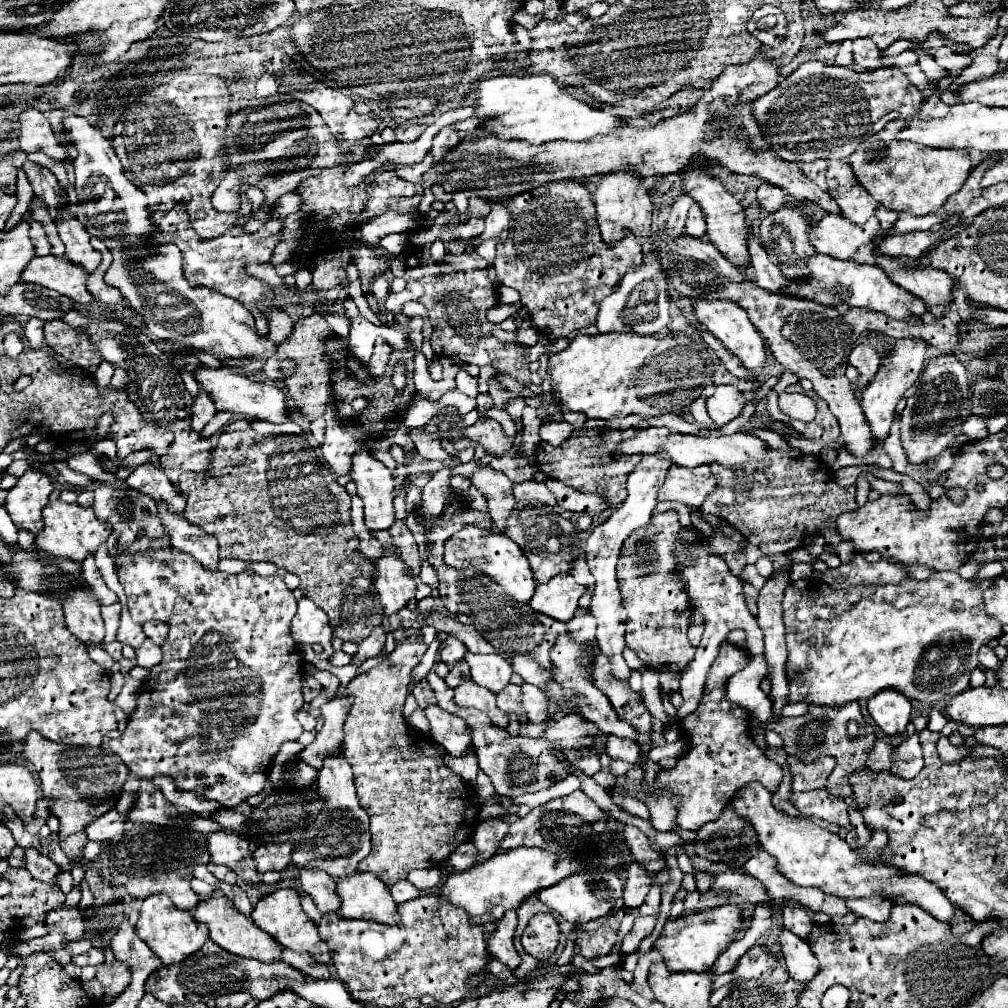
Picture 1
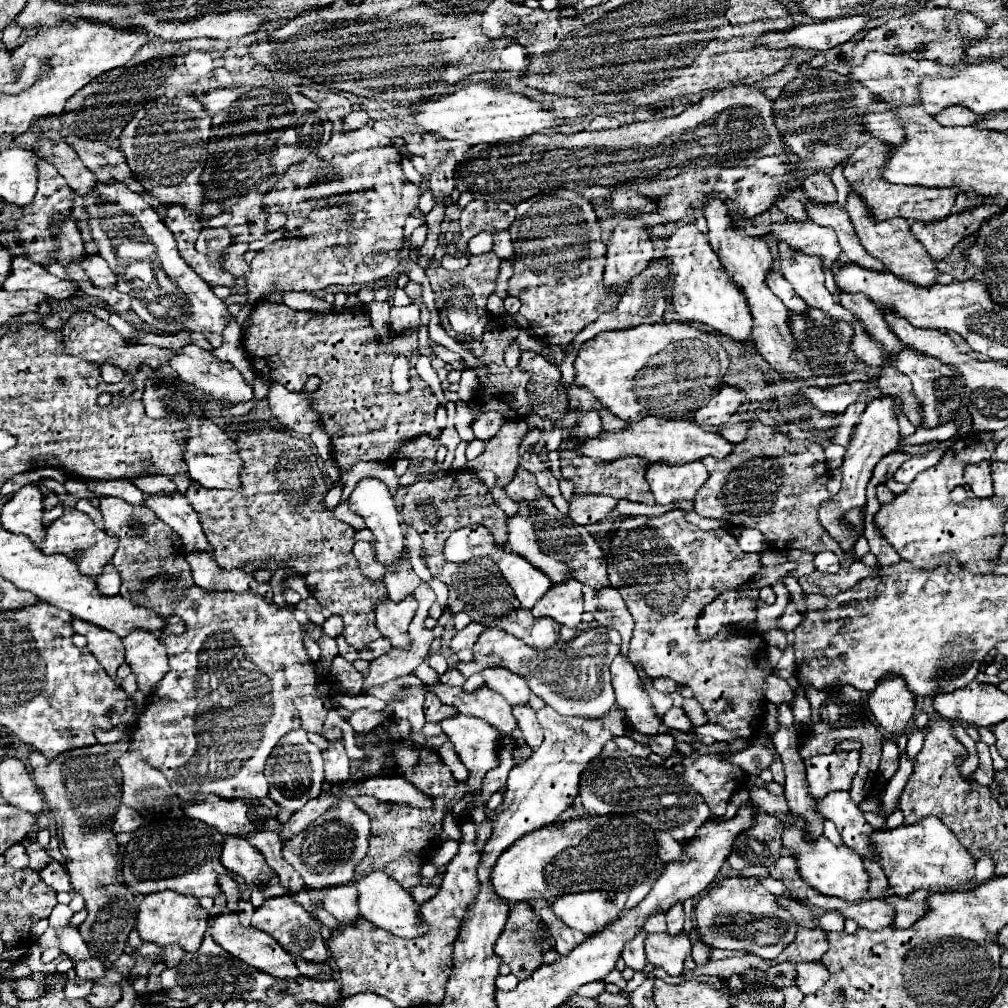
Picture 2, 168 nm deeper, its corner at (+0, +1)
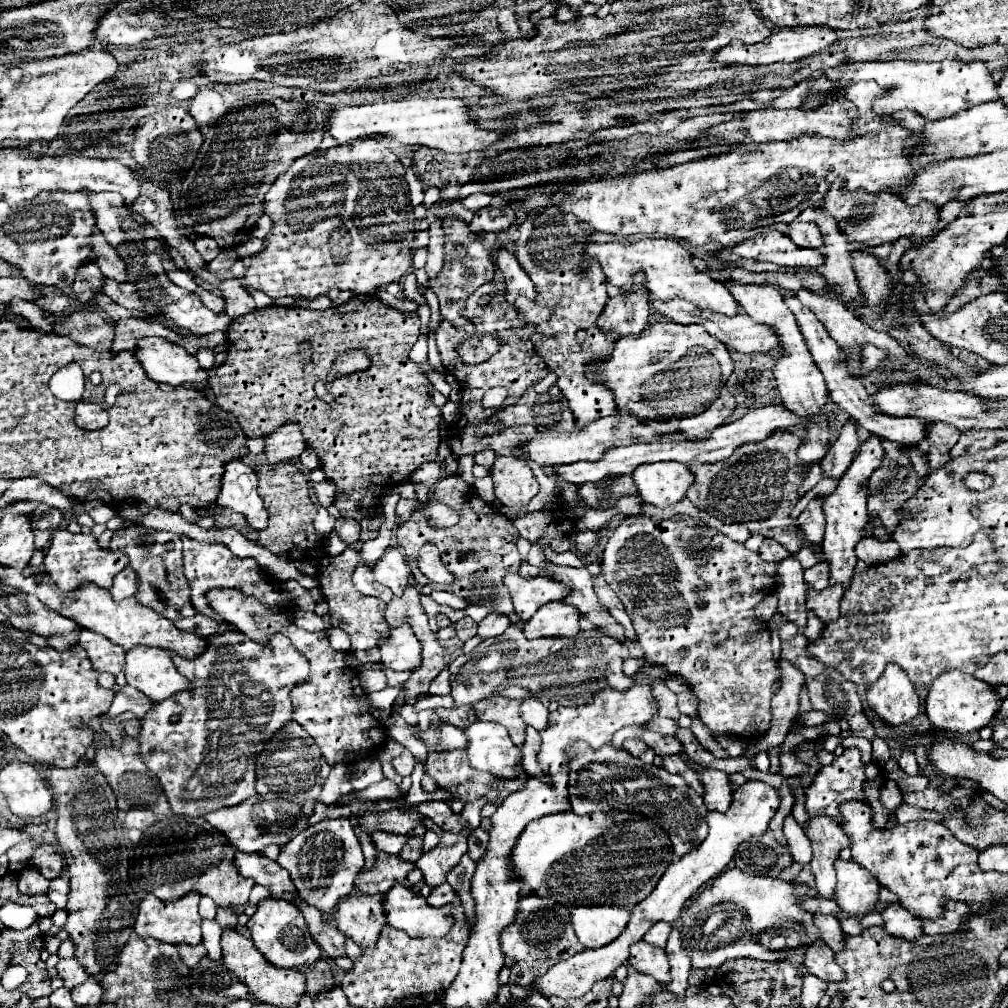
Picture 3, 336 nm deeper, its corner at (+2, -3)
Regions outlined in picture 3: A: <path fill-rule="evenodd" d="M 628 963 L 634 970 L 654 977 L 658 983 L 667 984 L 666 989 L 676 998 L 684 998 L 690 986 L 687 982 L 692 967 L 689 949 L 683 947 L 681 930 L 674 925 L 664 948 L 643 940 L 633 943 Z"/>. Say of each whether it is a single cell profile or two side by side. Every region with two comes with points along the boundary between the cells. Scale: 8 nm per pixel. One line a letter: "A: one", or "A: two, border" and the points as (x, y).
A: two, border (664, 947), (670, 971), (668, 984)

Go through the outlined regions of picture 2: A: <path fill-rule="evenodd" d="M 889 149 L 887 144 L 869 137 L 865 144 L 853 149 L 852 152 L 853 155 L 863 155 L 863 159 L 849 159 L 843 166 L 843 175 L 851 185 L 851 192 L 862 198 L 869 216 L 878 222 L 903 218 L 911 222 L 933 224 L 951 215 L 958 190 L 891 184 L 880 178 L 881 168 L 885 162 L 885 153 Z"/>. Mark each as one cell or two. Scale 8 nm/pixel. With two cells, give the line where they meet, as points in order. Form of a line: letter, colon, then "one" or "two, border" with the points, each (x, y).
A: one

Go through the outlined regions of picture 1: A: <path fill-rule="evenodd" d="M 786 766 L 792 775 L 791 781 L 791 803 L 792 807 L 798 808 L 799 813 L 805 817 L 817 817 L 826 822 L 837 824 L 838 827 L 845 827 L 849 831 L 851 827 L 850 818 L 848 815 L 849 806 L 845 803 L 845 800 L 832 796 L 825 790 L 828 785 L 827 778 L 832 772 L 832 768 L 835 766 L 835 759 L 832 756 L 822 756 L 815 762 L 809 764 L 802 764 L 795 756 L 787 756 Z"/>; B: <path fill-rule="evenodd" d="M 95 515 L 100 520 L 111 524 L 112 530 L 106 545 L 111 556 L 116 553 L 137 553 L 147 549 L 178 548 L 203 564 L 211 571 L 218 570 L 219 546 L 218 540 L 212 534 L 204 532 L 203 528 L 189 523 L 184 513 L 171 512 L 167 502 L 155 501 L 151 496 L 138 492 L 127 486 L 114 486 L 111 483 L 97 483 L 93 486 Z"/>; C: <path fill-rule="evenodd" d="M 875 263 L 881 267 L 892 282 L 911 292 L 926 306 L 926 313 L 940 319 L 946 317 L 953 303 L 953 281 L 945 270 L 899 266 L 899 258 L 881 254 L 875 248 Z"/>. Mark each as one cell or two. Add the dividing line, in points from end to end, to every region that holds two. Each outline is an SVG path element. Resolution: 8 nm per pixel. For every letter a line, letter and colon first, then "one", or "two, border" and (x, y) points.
A: two, border (824, 789), (815, 788), (792, 793)
B: two, border (156, 501), (155, 505), (159, 523), (166, 532), (170, 546)
C: one

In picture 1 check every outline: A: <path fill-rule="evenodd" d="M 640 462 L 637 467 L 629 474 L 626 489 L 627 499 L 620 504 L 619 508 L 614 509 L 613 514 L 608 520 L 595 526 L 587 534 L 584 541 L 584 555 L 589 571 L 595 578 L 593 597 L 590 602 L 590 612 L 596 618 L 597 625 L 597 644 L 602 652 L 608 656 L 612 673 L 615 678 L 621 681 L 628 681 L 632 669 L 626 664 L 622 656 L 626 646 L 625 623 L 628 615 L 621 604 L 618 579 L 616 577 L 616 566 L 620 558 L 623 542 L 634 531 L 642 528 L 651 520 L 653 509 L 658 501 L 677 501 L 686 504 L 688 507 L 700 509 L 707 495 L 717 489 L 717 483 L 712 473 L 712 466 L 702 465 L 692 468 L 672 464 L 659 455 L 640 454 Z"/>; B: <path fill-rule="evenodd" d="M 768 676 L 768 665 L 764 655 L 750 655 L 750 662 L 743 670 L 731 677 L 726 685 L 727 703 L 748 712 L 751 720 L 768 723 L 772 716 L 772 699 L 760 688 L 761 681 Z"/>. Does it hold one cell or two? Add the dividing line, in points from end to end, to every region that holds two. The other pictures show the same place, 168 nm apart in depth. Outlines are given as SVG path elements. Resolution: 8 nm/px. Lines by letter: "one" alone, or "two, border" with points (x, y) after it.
A: two, border (672, 464), (666, 471), (663, 482), (656, 492), (657, 501)
B: one

